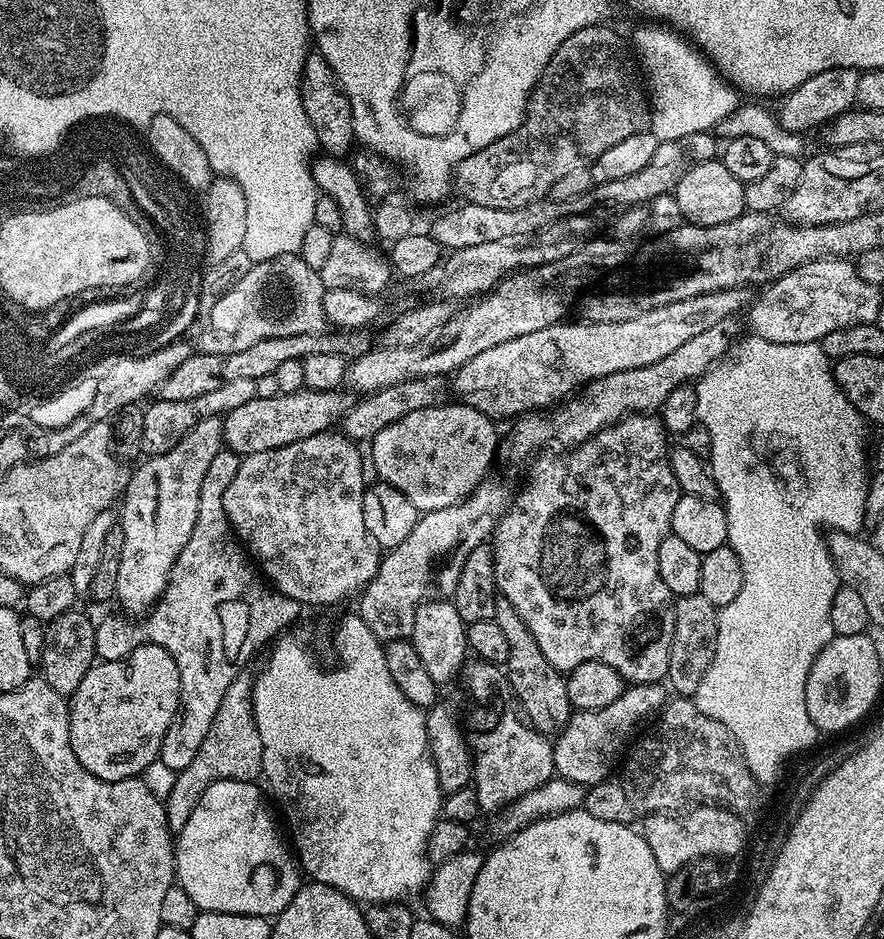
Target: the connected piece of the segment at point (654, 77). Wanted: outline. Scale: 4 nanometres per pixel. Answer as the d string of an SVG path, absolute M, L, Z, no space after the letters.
M662 24L638 27L631 40L635 61L648 72L651 100L649 131L661 141L707 132L740 106L737 89L707 60L702 52L671 27Z

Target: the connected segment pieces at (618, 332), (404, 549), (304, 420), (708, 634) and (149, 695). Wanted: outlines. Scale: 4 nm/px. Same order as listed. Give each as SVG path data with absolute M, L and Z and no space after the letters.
M751 287L726 288L651 308L638 314L638 318L626 318L626 322L551 324L542 330L534 330L531 334L522 334L522 338L510 338L510 342L490 346L490 350L482 350L482 354L470 358L470 362L466 362L459 370L451 373L450 392L451 395L452 392L456 395L453 397L459 403L478 410L483 416L496 422L500 422L503 416L517 418L533 410L544 410L547 409L544 408L547 404L552 406L563 401L569 394L575 393L578 386L584 386L588 381L614 374L616 371L634 370L636 367L649 366L650 363L658 362L677 350L684 342L690 341L690 338L694 338L696 334L702 333L702 330L717 325L724 318L743 313L753 299L754 292Z
M475 488L464 500L454 506L446 506L442 510L423 513L417 519L414 530L410 530L406 542L383 553L378 570L370 583L364 585L359 593L360 608L358 615L366 626L370 626L370 634L374 634L382 642L390 640L406 640L414 630L414 614L418 606L429 598L448 598L458 586L458 574L462 574L462 566L466 566L466 558L470 558L470 550L478 550L478 546L488 544L496 530L496 523L504 514L506 496L500 488Z
M305 390L274 398L256 398L230 410L223 417L224 444L227 451L235 452L241 458L258 454L262 450L290 446L290 442L298 442L319 432L335 429L343 421L344 415L355 407L357 401L357 397L348 390L334 392Z
M682 596L675 601L674 638L670 646L670 662L666 684L672 688L677 697L695 697L702 678L706 678L706 670L714 662L716 643L718 642L718 618L720 613L705 596Z
M145 642L139 644L134 651L121 655L119 658L101 659L92 665L92 669L86 674L86 678L82 678L78 690L74 690L74 694L68 700L70 746L74 750L74 758L78 758L78 762L82 762L82 766L86 766L86 770L90 770L90 774L94 774L103 780L130 780L139 777L159 757L162 742L168 731L174 727L174 721L177 719L179 710L180 679L178 678L178 666L174 662L174 658L170 658L170 654L162 646Z

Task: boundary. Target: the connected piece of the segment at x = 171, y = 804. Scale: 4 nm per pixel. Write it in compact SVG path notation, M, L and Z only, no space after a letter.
M241 674L226 686L226 694L222 694L222 702L218 706L218 714L214 714L214 722L210 722L210 731L206 739L194 754L190 766L186 766L176 774L176 781L168 796L163 797L166 810L166 822L173 834L178 834L190 814L194 814L194 806L198 806L198 798L206 794L206 790L214 782L223 780L246 780L256 782L261 779L262 738L258 738L258 726L254 718L252 705L253 677Z

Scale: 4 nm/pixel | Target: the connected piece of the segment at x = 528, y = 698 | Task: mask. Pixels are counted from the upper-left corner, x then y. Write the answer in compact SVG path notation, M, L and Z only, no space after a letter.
M497 595L494 619L498 626L502 626L502 634L506 634L506 643L510 645L506 680L511 684L511 695L523 719L541 733L559 733L574 711L568 697L568 681L565 673L550 666L550 662L546 662L546 654L538 650L534 634L530 634L526 622L522 622L522 614L518 614L518 610L514 610L514 606L510 606L510 602L506 602L504 596Z

